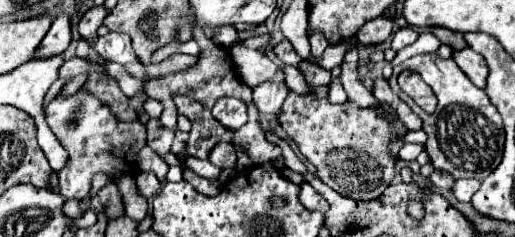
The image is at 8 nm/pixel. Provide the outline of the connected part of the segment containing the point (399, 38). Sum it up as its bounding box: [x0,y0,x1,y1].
[392,28,418,52]

